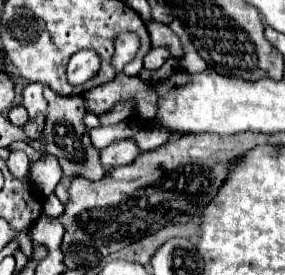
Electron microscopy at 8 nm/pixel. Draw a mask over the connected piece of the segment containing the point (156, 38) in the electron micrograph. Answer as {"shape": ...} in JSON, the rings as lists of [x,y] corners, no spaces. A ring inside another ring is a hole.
{"shape":[[[151,21],[151,23],[147,23],[147,29],[149,29],[149,35],[151,35],[153,47],[165,47],[171,53],[173,59],[181,59],[185,55],[179,37],[167,25]]]}

